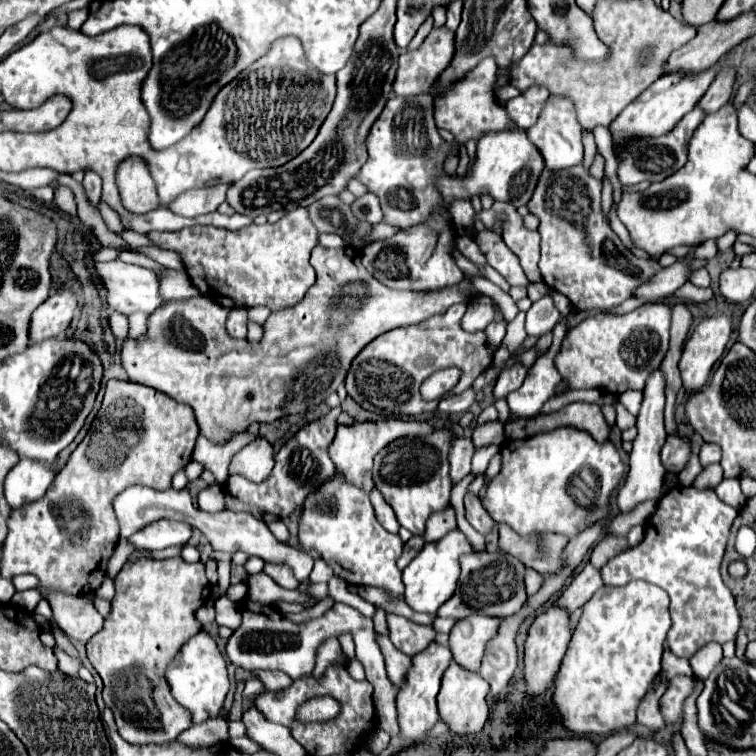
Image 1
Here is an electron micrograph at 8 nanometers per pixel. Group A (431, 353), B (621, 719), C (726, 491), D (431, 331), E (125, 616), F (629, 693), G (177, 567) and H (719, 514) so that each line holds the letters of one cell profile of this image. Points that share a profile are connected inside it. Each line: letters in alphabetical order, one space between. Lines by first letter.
A D
B F
C
E G
H

